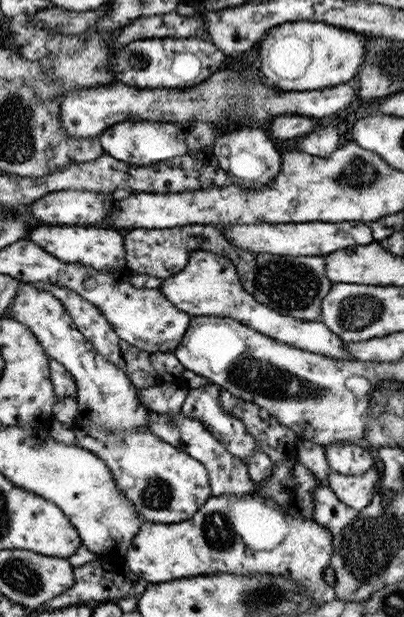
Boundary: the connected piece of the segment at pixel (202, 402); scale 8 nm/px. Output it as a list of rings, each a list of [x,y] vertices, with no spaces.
[[[208,382],[204,386],[188,390],[178,414],[200,420],[228,453],[247,464],[250,454],[260,449],[244,424],[222,410],[218,401],[219,388],[218,385]]]

